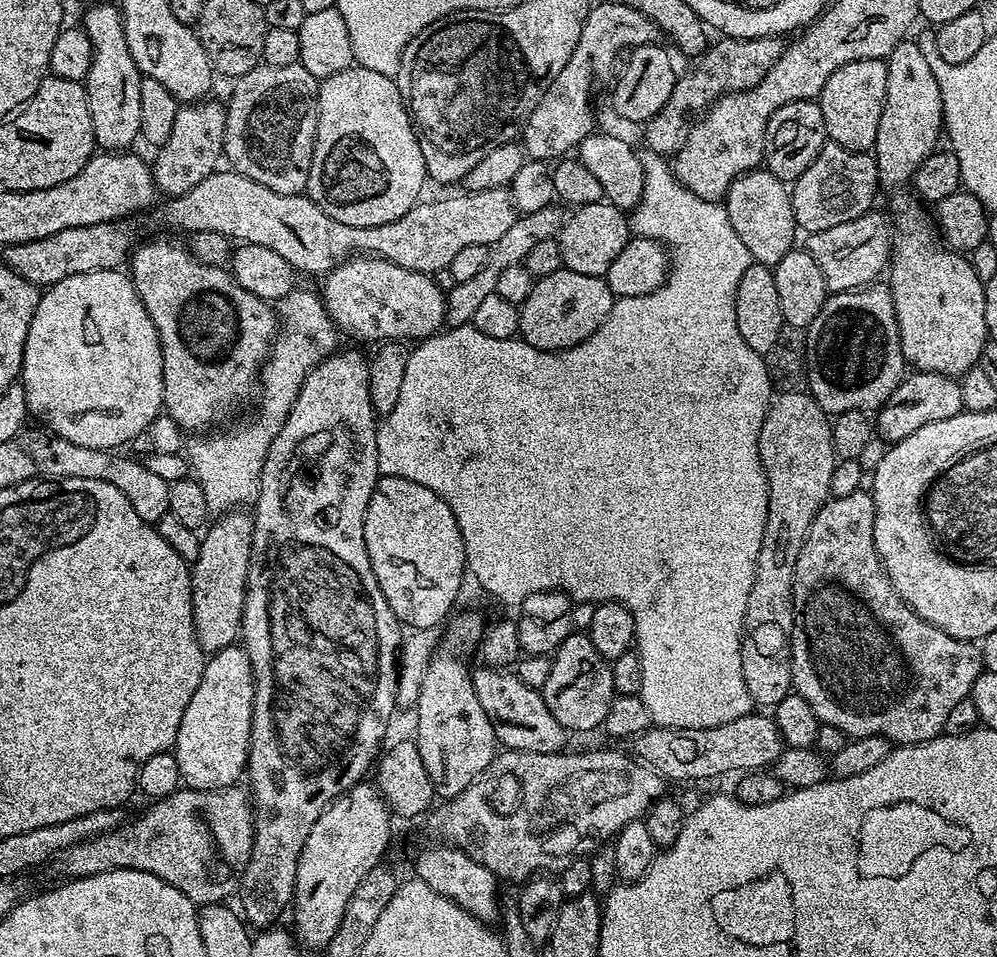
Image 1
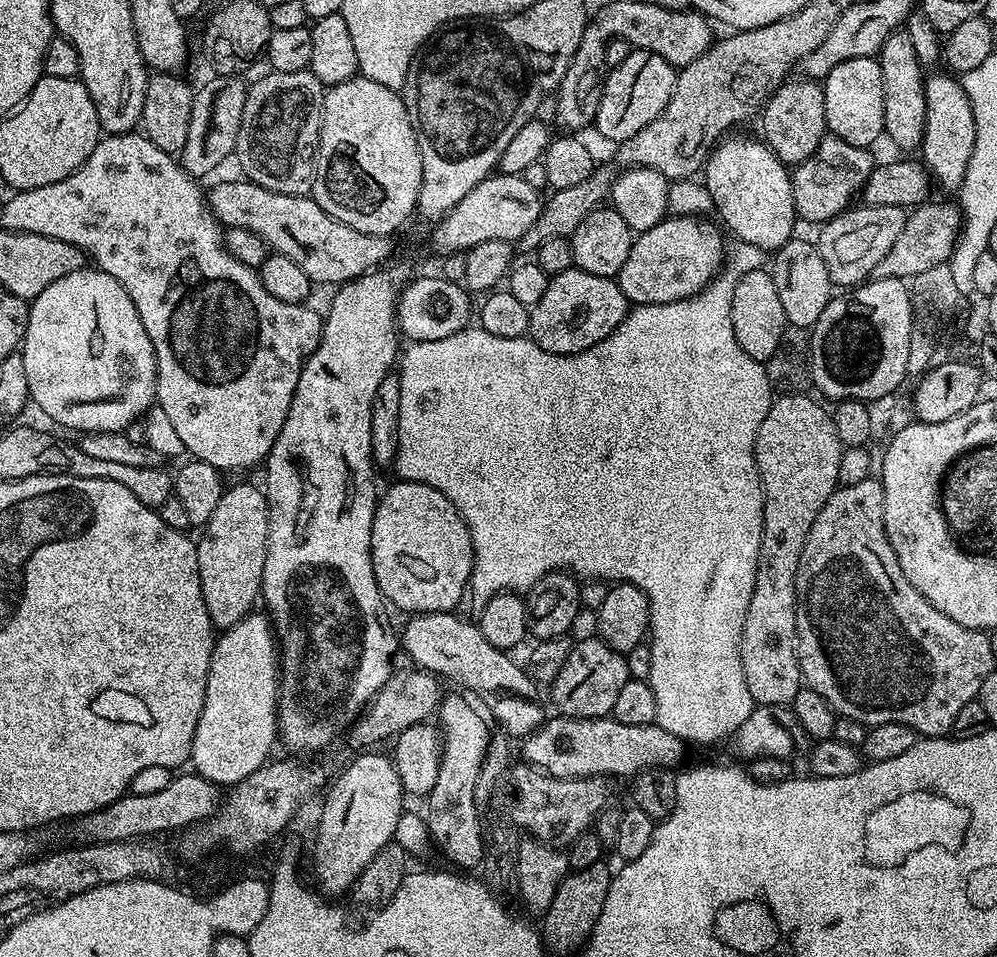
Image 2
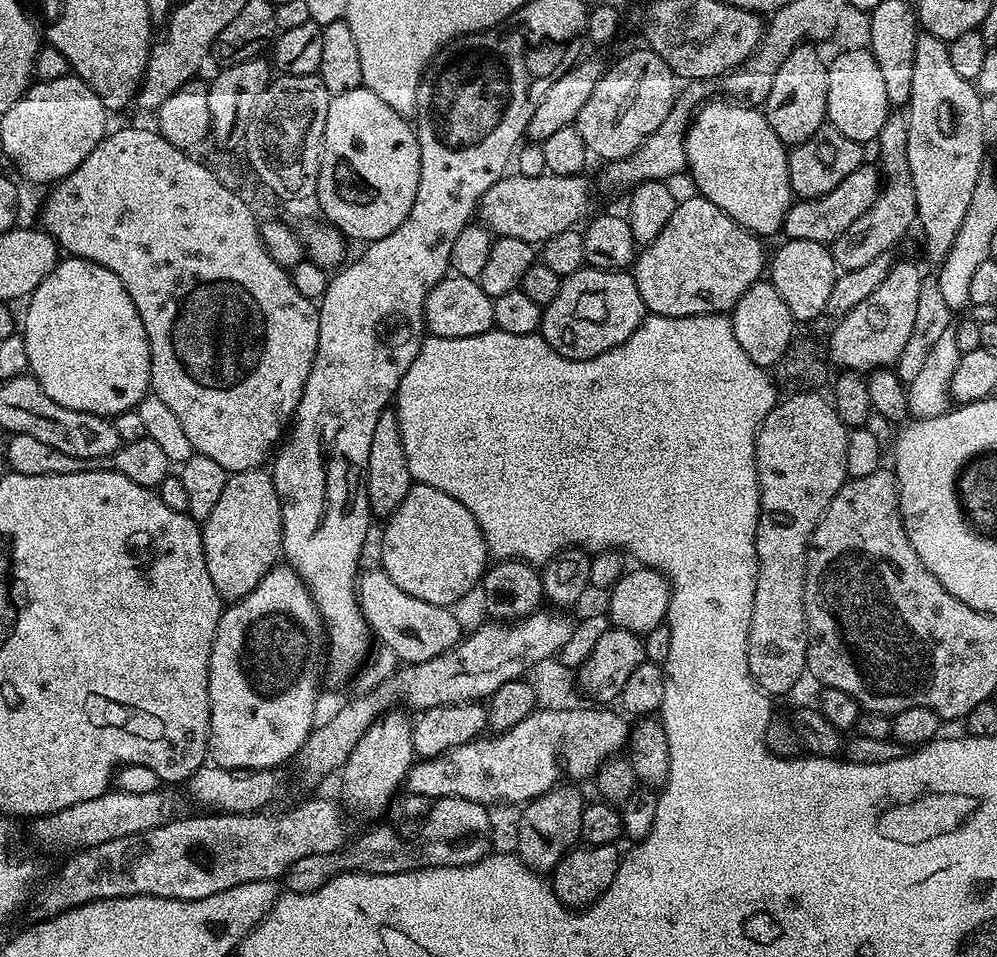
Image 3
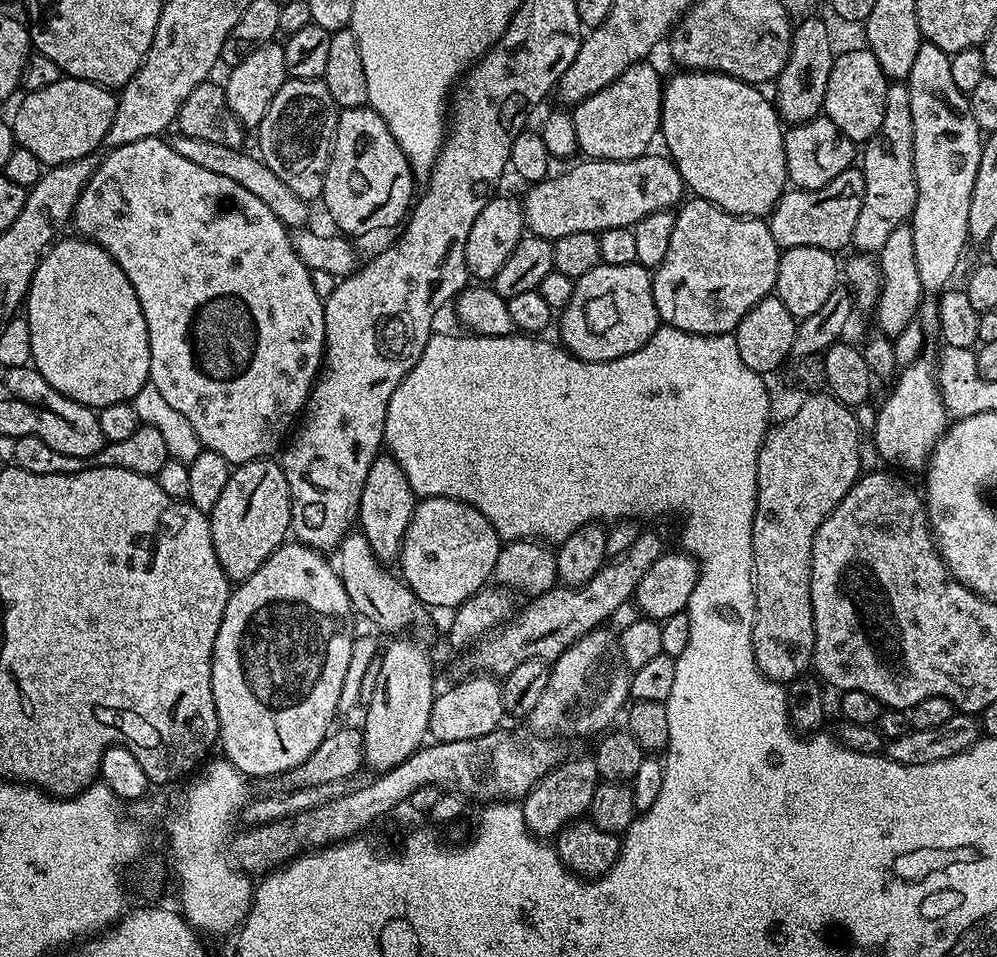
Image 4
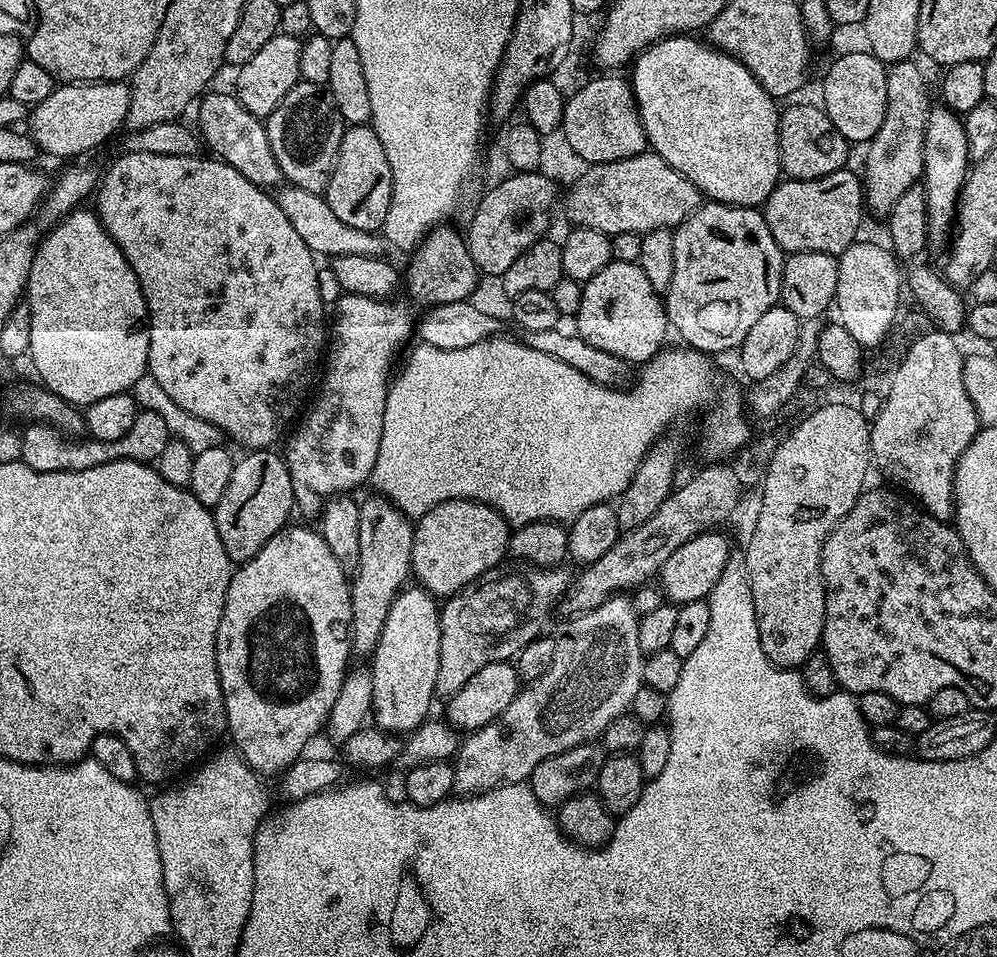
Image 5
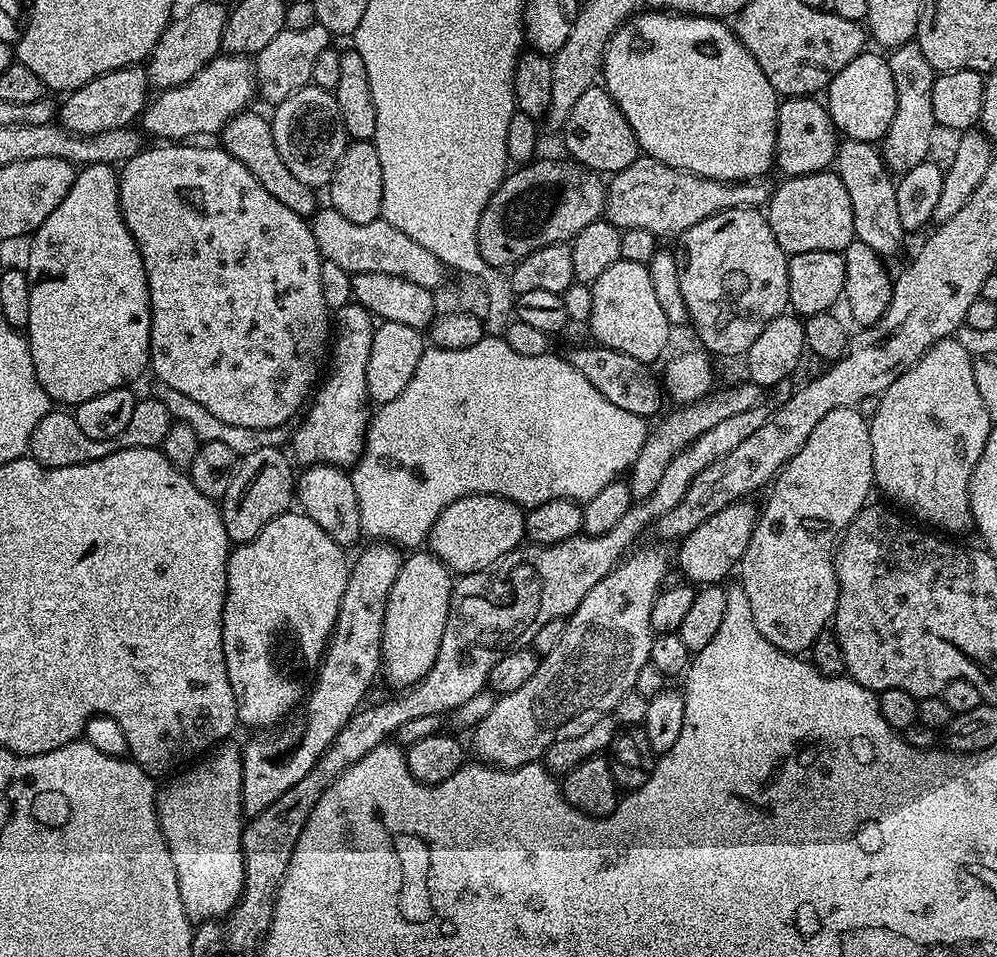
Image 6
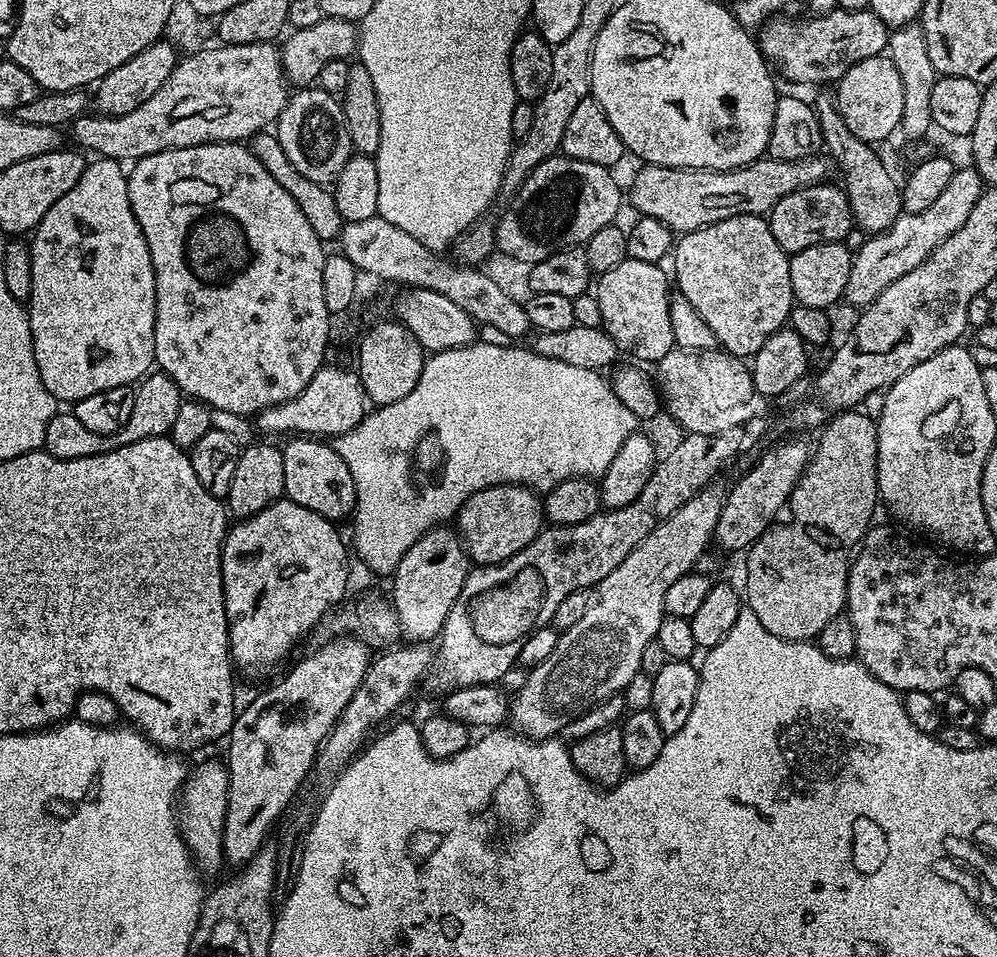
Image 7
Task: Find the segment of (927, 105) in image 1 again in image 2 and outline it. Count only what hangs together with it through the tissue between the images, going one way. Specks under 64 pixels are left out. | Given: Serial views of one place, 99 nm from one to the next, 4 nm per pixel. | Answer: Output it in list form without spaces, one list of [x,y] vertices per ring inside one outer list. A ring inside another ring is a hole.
[[[897,30],[886,38],[878,53],[882,70],[882,94],[884,95],[884,136],[892,139],[900,148],[919,149],[926,126],[926,98],[924,81],[926,68],[920,64],[914,52],[910,34]]]

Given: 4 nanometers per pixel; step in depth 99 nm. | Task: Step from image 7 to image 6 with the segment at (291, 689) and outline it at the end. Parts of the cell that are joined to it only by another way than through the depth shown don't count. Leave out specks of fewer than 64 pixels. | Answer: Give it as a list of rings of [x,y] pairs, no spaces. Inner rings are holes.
[[[372,542],[367,546],[369,548],[351,565],[336,626],[311,681],[310,691],[286,722],[275,730],[257,731],[249,735],[252,737],[248,741],[243,741],[242,806],[245,817],[262,814],[270,802],[278,802],[294,782],[310,774],[320,756],[334,742],[338,730],[342,730],[351,716],[360,711],[365,703],[364,695],[371,690],[376,676],[378,680],[381,675],[380,643],[386,602],[394,578],[398,578],[400,567],[404,565],[404,556],[397,545],[387,542]]]

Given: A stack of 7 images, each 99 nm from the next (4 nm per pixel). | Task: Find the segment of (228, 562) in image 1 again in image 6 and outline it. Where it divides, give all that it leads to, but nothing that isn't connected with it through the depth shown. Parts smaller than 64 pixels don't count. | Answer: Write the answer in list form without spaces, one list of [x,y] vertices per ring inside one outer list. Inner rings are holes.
[[[268,448],[239,457],[236,472],[230,478],[230,487],[226,489],[224,499],[219,501],[222,522],[233,545],[250,542],[275,516],[293,507],[294,464],[283,454],[279,448]]]

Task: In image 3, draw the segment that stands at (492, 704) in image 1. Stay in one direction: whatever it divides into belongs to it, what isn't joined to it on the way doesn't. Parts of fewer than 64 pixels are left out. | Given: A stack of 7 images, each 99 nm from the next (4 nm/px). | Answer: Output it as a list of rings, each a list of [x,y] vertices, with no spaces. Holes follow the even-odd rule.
[[[373,566],[369,572],[368,569],[361,571],[356,586],[356,596],[360,600],[360,609],[364,614],[364,620],[368,623],[371,635],[375,639],[377,636],[404,664],[417,664],[426,662],[430,658],[438,658],[449,648],[456,647],[462,639],[460,620],[452,613],[455,611],[451,607],[422,602],[422,598],[414,598],[410,594],[406,594],[406,590],[398,590],[398,586],[394,586],[394,582],[390,582],[388,575],[379,566]]]

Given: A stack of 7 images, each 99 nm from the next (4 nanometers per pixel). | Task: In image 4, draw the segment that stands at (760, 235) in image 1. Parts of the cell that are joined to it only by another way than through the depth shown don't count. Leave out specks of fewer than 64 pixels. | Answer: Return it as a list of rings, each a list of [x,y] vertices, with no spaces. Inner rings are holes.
[[[680,70],[677,73],[667,77],[664,85],[659,135],[662,140],[664,136],[667,155],[684,179],[685,189],[693,197],[709,200],[736,216],[767,217],[788,184],[784,153],[786,128],[775,103],[769,97],[767,100],[757,85],[727,76],[725,72]]]

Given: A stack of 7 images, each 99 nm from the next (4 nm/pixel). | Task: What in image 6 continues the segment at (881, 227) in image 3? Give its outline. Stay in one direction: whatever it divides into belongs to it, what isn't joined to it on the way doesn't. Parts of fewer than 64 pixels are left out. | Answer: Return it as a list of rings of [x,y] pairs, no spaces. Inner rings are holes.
[[[914,42],[891,49],[886,59],[890,66],[890,74],[894,74],[894,118],[890,122],[888,132],[882,141],[884,163],[893,173],[903,174],[914,166],[929,159],[932,148],[932,135],[938,132],[934,118],[934,106],[931,105],[931,90],[937,78],[930,62],[926,62],[926,54]]]

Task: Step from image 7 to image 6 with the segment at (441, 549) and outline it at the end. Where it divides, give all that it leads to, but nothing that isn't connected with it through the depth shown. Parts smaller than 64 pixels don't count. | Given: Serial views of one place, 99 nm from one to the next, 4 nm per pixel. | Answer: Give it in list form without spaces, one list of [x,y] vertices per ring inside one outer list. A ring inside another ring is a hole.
[[[416,550],[404,556],[404,565],[400,567],[398,578],[394,578],[394,586],[386,602],[380,643],[382,676],[396,687],[393,689],[411,688],[426,675],[430,666],[434,666],[438,646],[442,646],[442,634],[446,630],[453,587],[453,573],[431,551]]]

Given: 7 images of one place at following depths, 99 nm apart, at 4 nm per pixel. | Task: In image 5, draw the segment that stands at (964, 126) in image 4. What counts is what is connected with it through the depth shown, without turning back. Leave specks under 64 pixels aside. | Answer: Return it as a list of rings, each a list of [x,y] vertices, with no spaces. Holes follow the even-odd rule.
[[[943,106],[933,107],[927,120],[927,136],[923,150],[924,175],[922,183],[927,194],[929,241],[944,243],[955,223],[960,192],[970,170],[966,134],[961,117]]]

